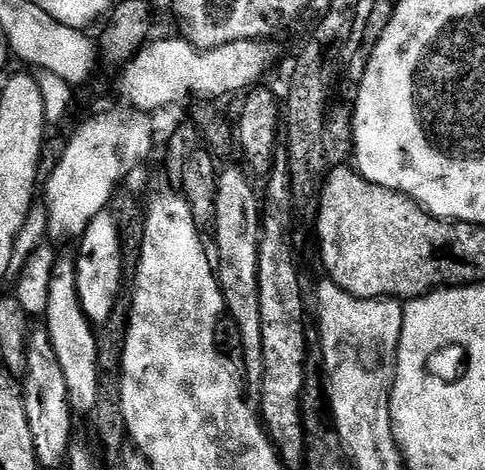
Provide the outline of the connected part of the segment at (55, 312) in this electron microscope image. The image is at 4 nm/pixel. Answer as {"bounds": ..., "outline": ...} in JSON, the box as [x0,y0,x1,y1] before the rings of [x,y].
{"bounds":[45,264,100,414],"outline":[[[59,264],[53,269],[45,321],[54,352],[57,353],[59,364],[65,374],[72,409],[79,414],[92,413],[96,409],[100,390],[100,370],[97,367],[98,335],[92,330],[94,327],[79,304],[78,276],[74,265]]]}

